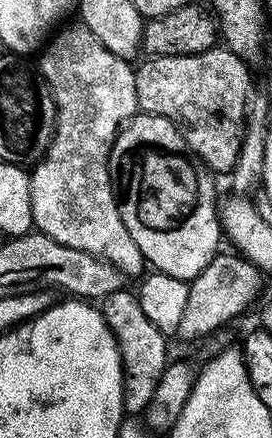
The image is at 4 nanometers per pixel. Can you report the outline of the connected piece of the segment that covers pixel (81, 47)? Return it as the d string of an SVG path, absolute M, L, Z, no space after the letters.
M74 22L70 28L64 28L44 45L40 53L39 71L53 95L57 107L57 125L47 154L35 165L29 177L33 228L47 234L47 238L55 238L55 242L63 246L83 250L95 258L114 264L122 273L129 275L130 272L140 277L147 265L139 246L135 246L135 238L131 238L127 226L123 226L123 218L119 214L119 196L115 191L115 176L111 171L113 143L117 140L117 134L139 112L133 77L135 68L130 61L111 54L111 50L107 50L107 46L103 46L103 42L99 42L99 38L95 38L95 34L91 34L84 24Z

